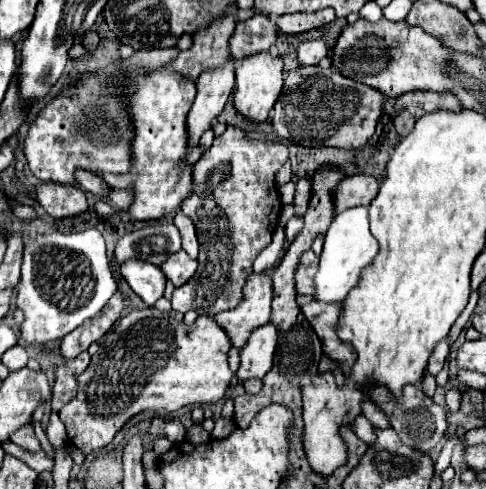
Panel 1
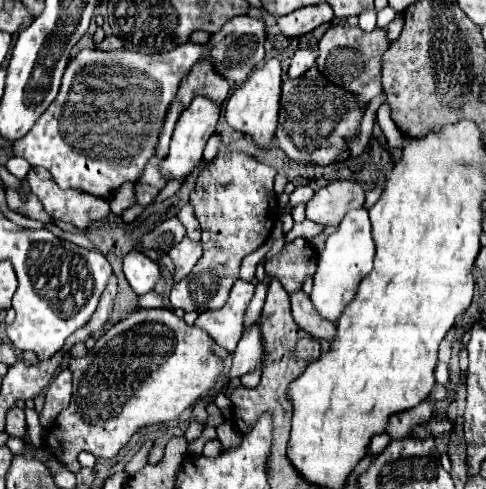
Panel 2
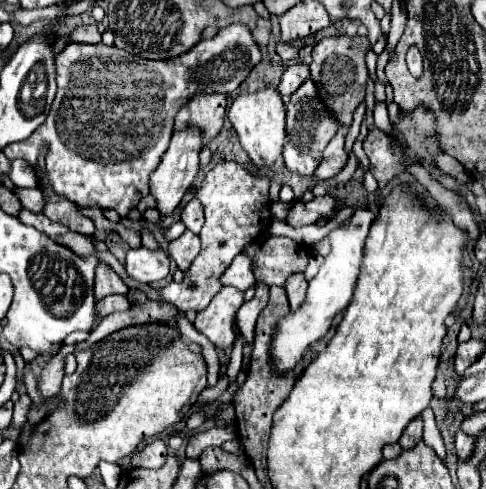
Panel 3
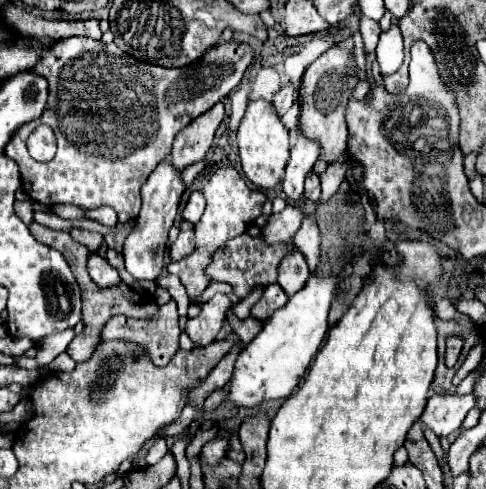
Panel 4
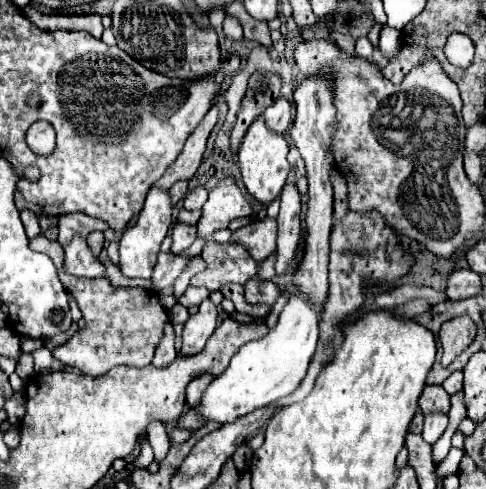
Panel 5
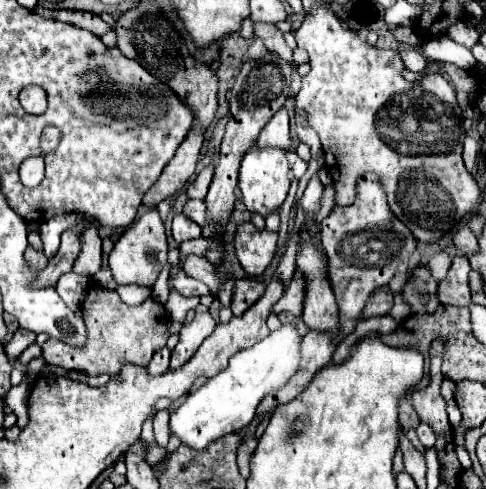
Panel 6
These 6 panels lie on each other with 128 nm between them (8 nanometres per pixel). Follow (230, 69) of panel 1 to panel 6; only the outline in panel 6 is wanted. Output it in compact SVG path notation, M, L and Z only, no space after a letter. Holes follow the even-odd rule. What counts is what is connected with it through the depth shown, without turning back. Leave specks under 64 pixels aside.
M152 208L146 214L142 214L132 226L128 226L126 232L118 238L118 242L114 244L108 256L108 266L112 270L116 284L138 284L152 288L166 264L166 254L168 254L168 242L166 242L164 224L158 216L158 210Z

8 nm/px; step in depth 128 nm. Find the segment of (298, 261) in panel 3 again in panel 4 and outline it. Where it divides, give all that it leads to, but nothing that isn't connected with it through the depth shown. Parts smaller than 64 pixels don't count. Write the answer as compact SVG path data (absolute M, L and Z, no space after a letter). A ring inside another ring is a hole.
M242 234L242 236L236 236L232 240L228 240L228 244L224 248L220 248L220 252L216 252L216 256L212 256L212 264L208 264L208 270L204 270L204 272L214 282L230 284L234 294L244 298L256 284L268 286L268 284L276 282L278 264L282 260L282 256L286 256L288 248L290 248L288 244L268 246L268 244L262 242L262 238L254 238L254 236Z

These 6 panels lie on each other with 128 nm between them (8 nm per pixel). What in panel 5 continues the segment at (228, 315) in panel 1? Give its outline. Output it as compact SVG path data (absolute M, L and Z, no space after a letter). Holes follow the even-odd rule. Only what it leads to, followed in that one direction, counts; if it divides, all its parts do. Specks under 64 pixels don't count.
M204 300L200 304L200 310L188 318L188 322L184 324L184 334L182 334L182 348L180 354L182 356L192 356L198 354L206 340L214 334L216 330L216 322L218 322L218 312L216 306L210 300Z

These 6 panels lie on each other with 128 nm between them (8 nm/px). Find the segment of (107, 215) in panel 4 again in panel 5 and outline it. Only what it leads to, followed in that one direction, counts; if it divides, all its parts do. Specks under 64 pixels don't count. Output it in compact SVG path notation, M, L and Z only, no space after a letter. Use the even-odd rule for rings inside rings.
M64 214L58 218L58 228L58 242L64 248L64 272L68 272L70 276L86 278L102 276L104 264L92 256L86 244L86 236L94 230L106 231L109 228L108 224L86 214Z

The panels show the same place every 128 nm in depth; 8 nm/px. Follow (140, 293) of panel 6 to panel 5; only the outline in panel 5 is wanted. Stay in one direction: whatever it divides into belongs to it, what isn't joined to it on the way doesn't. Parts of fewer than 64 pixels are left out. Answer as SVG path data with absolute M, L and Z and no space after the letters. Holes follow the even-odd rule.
M160 252L158 264L156 264L154 274L152 274L152 278L150 278L152 290L154 290L154 292L160 292L160 290L164 290L166 286L174 284L174 280L178 278L178 274L186 268L188 260L190 260L188 256L174 256L174 254Z

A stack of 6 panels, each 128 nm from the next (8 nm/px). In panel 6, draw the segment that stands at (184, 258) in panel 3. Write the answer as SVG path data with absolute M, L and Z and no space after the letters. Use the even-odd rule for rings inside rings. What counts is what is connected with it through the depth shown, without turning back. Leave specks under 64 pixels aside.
M178 214L178 216L174 216L174 222L172 222L172 236L178 244L184 240L190 240L190 238L198 238L200 226L196 222L192 222L190 218L186 218L184 214Z

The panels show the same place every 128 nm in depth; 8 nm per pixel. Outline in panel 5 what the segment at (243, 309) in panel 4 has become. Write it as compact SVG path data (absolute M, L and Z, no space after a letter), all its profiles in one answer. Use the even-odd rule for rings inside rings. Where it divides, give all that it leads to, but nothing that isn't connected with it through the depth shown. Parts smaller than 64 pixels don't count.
M275 253L271 254L261 264L258 274L260 281L272 280L275 276Z

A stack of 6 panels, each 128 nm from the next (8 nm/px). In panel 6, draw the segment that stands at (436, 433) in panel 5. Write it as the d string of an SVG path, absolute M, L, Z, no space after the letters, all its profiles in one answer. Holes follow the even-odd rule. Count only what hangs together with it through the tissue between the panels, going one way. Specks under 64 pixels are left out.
M420 424L420 426L416 428L416 434L418 434L418 440L420 440L426 448L432 448L432 446L434 446L436 434L434 434L434 430L432 430L428 424Z

